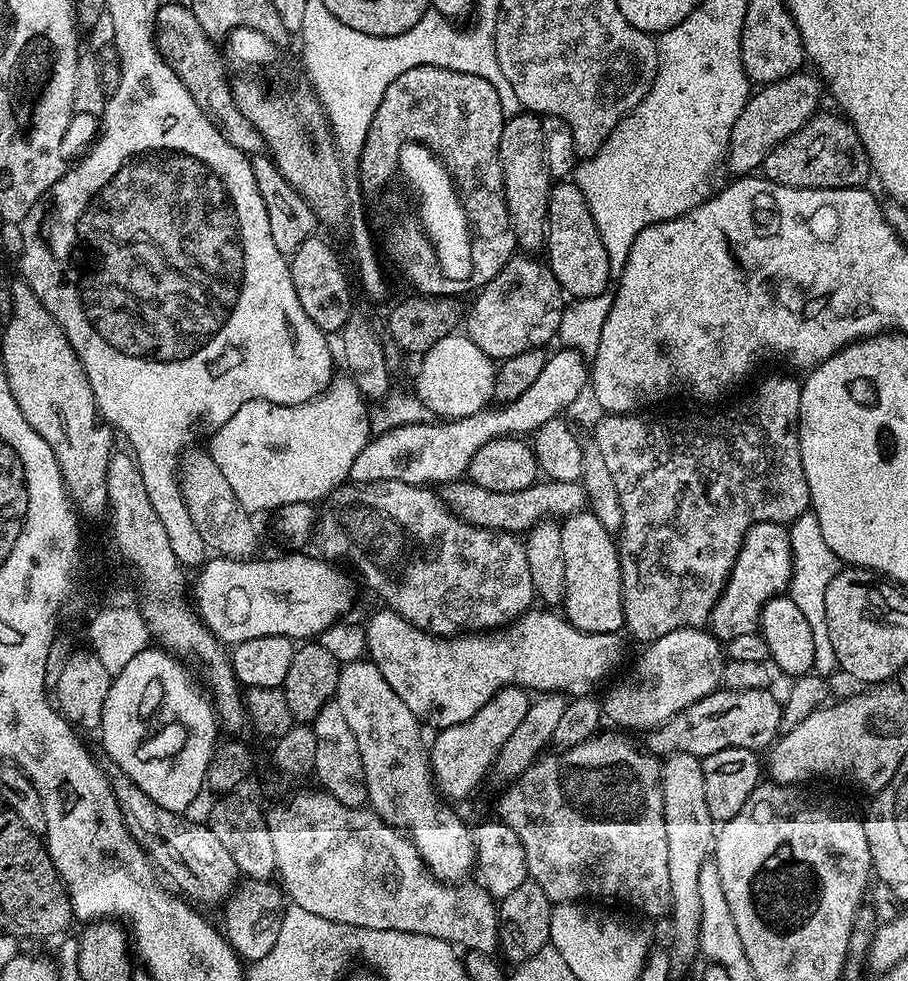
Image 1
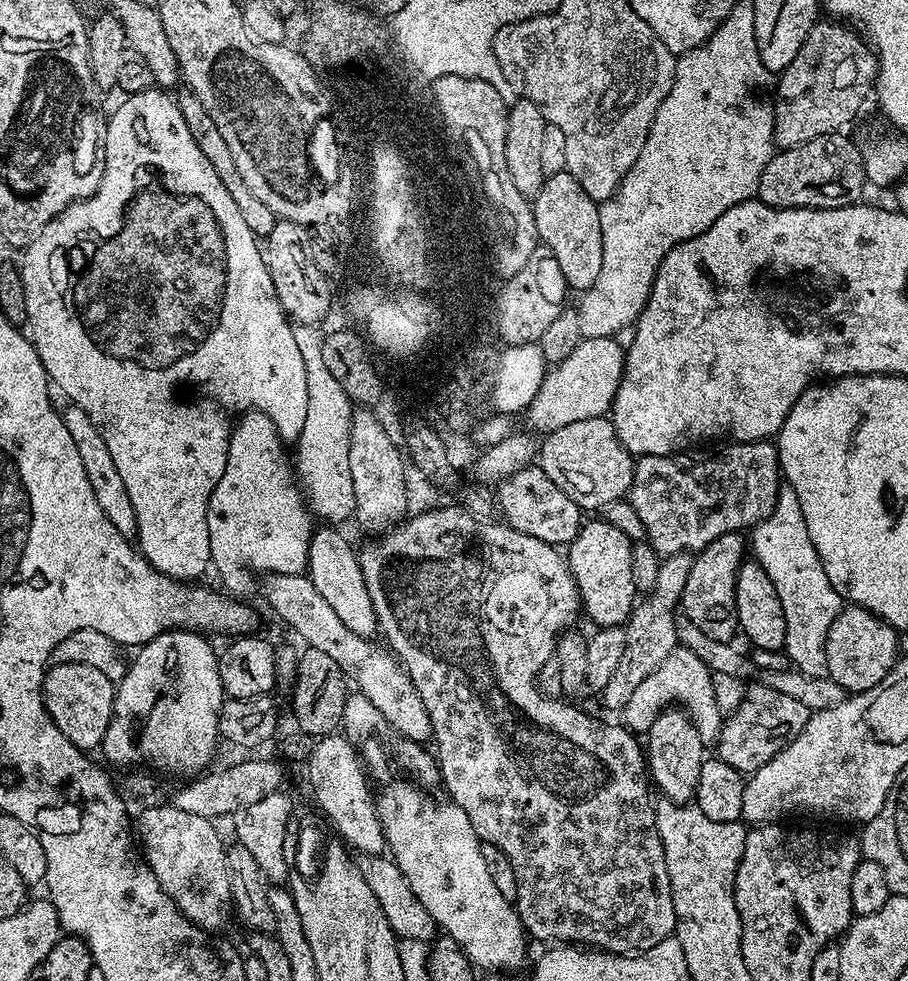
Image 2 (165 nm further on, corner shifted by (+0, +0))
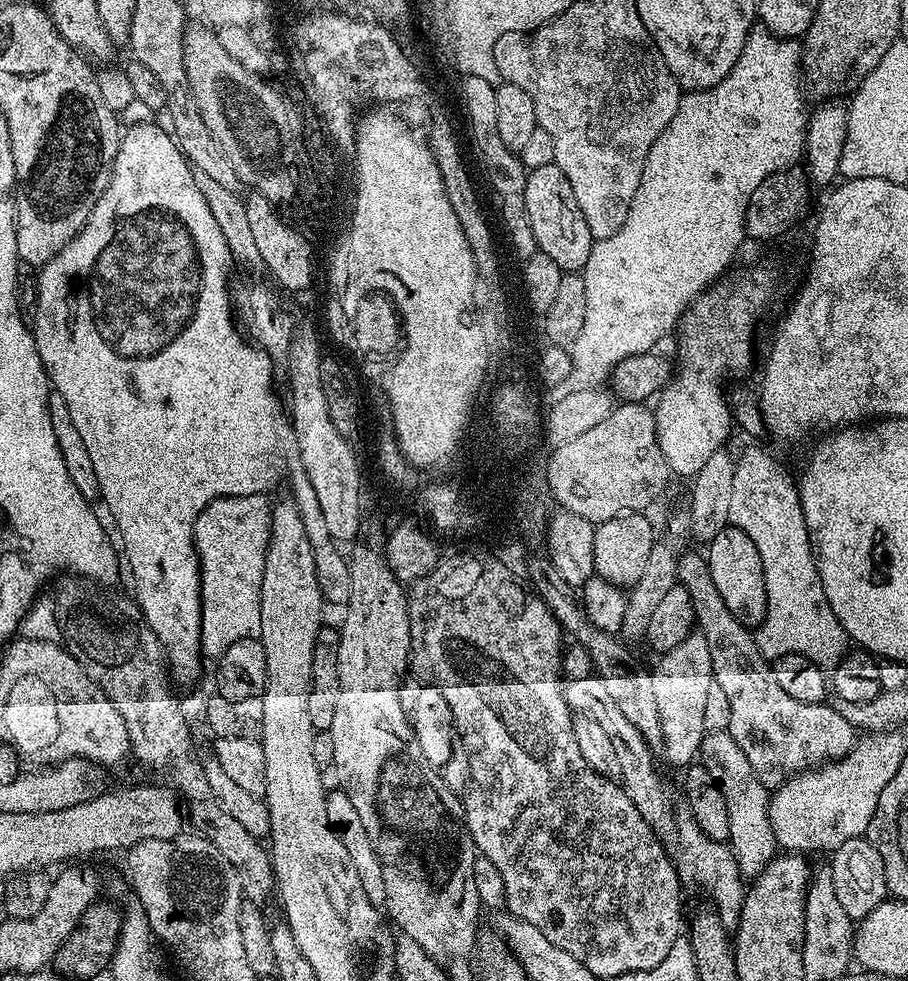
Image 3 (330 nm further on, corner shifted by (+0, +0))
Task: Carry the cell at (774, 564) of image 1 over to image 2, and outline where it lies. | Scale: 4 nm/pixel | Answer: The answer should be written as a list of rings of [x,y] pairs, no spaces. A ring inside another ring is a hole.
[[[727,532],[714,538],[714,542],[710,542],[695,553],[689,577],[681,592],[679,607],[683,615],[684,612],[688,615],[687,623],[698,626],[698,630],[702,630],[702,634],[706,634],[709,641],[731,641],[732,635],[737,635],[738,632],[734,590],[736,589],[736,575],[740,565],[746,559],[746,540],[742,537],[740,532]]]

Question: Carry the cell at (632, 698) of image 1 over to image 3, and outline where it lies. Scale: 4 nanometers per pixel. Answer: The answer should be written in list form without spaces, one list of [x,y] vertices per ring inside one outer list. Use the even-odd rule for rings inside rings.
[[[728,731],[704,735],[698,763],[707,770],[710,778],[714,778],[718,790],[722,790],[722,798],[726,798],[726,810],[730,814],[730,834],[726,843],[738,862],[740,875],[754,878],[778,852],[768,818],[769,789],[765,788],[764,783],[754,774],[754,766],[750,766],[746,754],[742,754],[741,748],[736,745]]]

